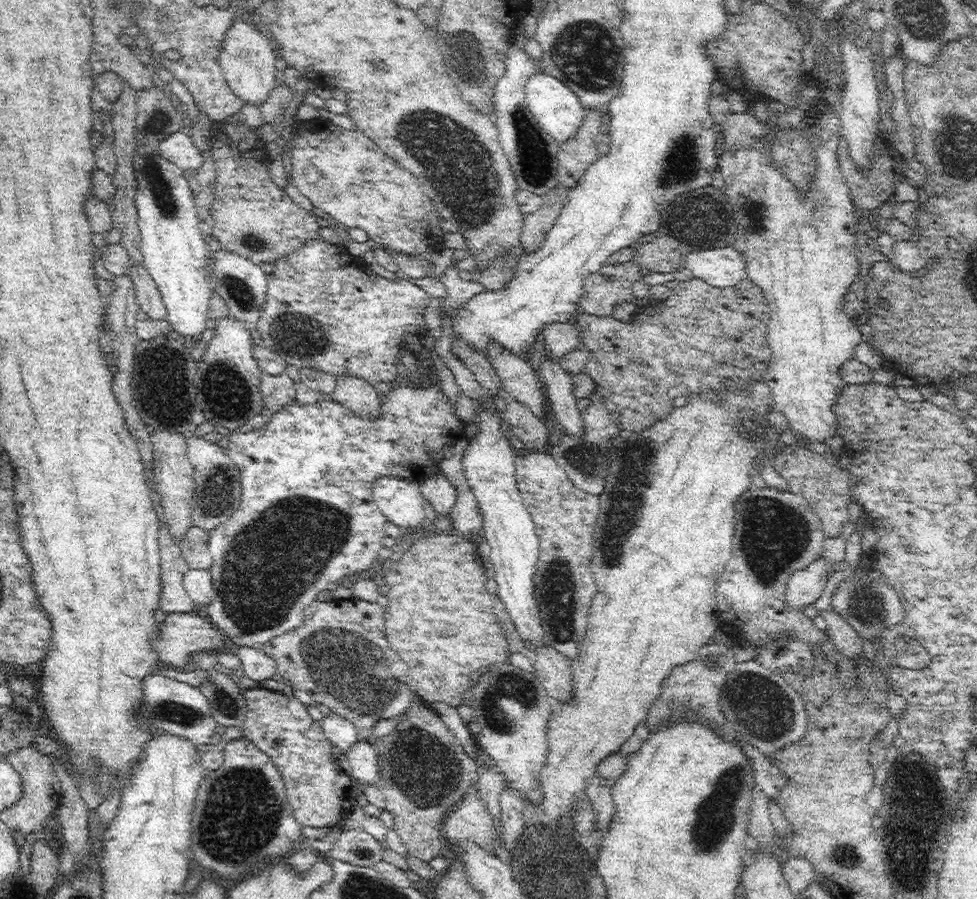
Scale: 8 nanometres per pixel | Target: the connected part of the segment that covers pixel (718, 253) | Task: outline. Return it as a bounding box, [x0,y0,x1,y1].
[686,245,748,287]

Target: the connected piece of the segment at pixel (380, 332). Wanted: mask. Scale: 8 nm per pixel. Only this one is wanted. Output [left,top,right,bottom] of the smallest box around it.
[256,240,429,385]

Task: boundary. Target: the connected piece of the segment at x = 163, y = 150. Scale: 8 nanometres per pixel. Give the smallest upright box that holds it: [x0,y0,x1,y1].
[155,130,202,170]

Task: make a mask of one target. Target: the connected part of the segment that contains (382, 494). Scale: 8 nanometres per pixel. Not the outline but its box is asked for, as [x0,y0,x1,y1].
[372,478,426,528]

